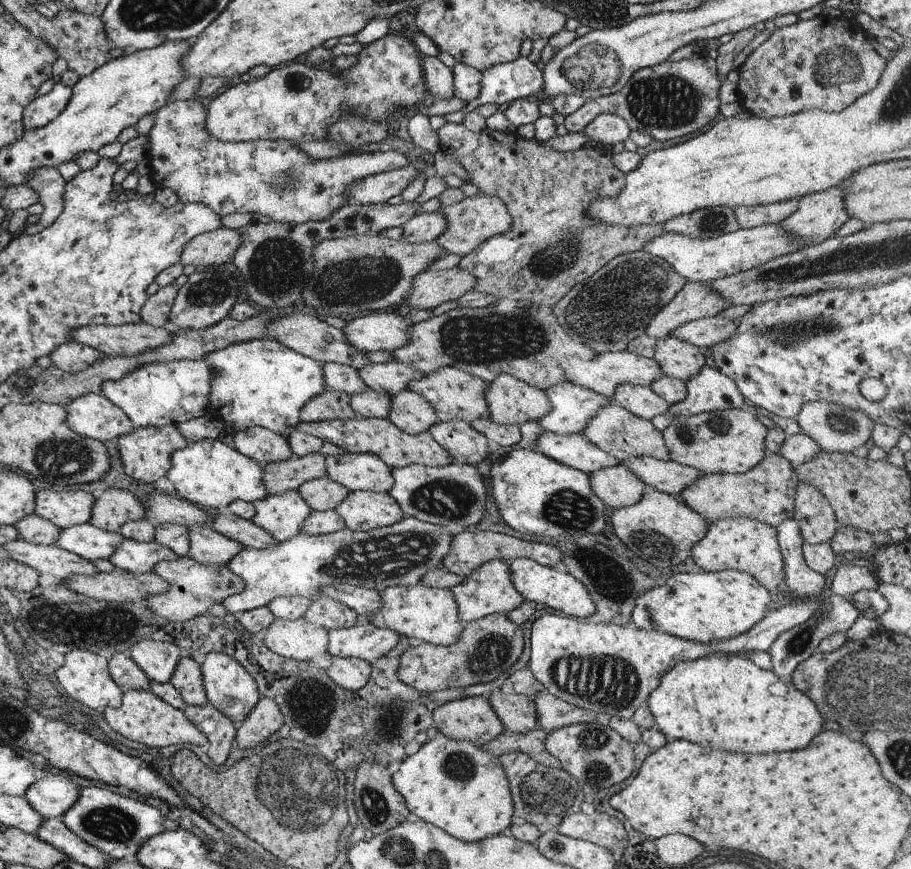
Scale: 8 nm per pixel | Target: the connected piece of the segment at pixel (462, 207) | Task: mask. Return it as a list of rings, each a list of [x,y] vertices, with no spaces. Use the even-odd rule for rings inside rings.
[[[480,192],[473,197],[466,197],[461,201],[448,204],[440,211],[447,220],[446,230],[437,238],[436,242],[448,253],[458,256],[466,256],[476,250],[485,240],[490,237],[504,234],[513,226],[513,218],[508,212],[507,205],[498,197]]]

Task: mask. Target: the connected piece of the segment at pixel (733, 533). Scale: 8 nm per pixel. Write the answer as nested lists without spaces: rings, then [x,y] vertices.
[[[748,517],[718,519],[708,525],[707,535],[691,550],[695,566],[712,572],[734,569],[750,574],[769,591],[778,589],[782,580],[785,580],[785,574],[776,527]]]

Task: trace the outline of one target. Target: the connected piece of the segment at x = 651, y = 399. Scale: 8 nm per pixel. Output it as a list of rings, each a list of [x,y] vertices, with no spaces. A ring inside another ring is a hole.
[[[624,383],[617,386],[613,398],[614,402],[622,408],[649,421],[658,414],[668,416],[669,404],[661,396],[658,396],[650,386]]]

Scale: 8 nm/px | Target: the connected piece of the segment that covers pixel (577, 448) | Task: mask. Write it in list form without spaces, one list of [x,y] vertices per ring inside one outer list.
[[[546,431],[539,437],[536,450],[590,475],[621,464],[621,460],[598,448],[584,433],[559,435]]]

